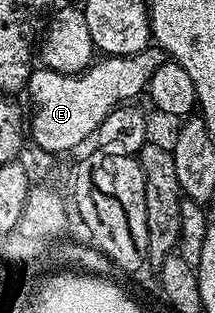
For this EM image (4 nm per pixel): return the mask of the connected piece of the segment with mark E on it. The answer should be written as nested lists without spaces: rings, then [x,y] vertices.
[[[151,44],[143,49],[139,53],[129,54],[128,56],[124,57],[116,57],[114,55],[107,55],[102,59],[99,59],[94,63],[90,64],[88,68],[83,70],[83,72],[78,74],[66,74],[66,73],[59,73],[58,71],[52,71],[49,68],[45,68],[43,66],[37,67],[33,69],[30,73],[29,80],[26,85],[26,93],[28,92],[28,98],[30,100],[30,114],[28,110],[28,132],[32,134],[31,141],[33,145],[38,146],[48,152],[53,154],[60,154],[60,152],[66,152],[78,145],[80,145],[89,135],[95,135],[97,133],[97,129],[100,123],[103,122],[104,116],[108,114],[110,110],[112,110],[117,105],[121,105],[127,103],[128,101],[137,99],[136,97],[139,93],[142,94],[148,87],[148,82],[154,71],[158,69],[162,64],[164,64],[168,60],[168,55],[166,50],[163,49],[161,46],[157,44]]]

